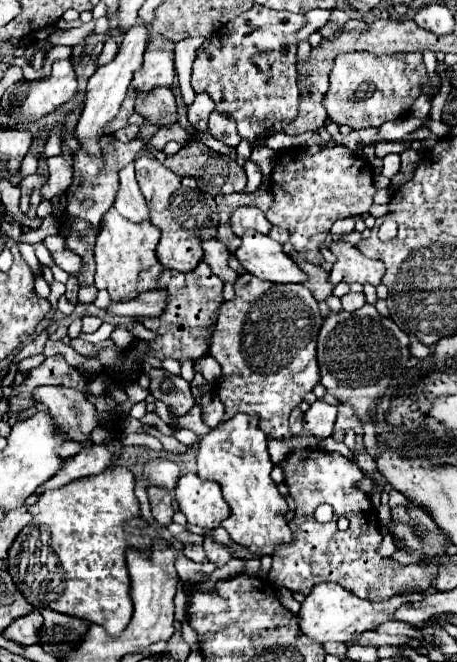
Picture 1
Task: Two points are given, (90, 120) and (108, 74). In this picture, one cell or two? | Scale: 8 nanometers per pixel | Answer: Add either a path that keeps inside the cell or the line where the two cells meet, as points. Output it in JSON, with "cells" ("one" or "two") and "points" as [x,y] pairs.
{"cells":"one","points":[[101,97]]}

